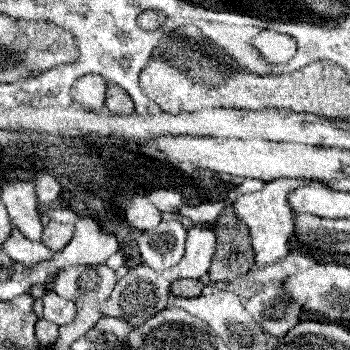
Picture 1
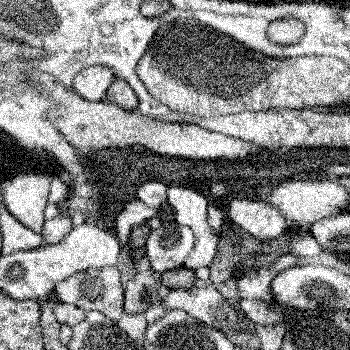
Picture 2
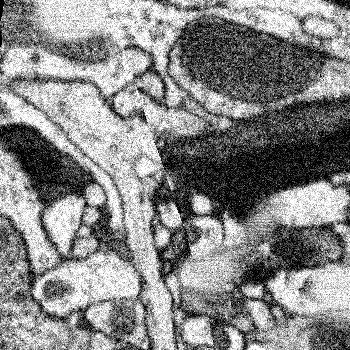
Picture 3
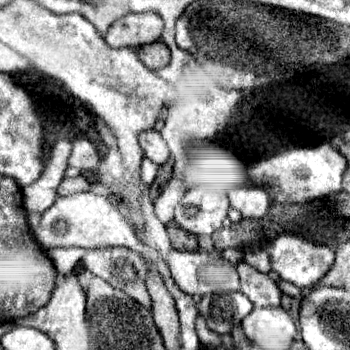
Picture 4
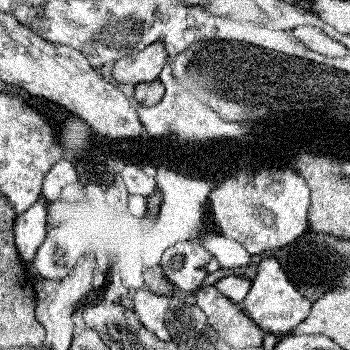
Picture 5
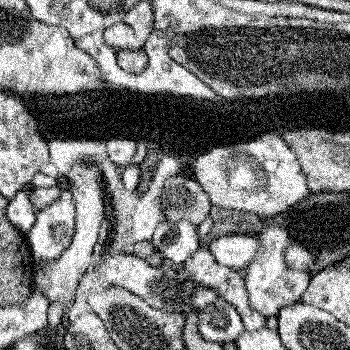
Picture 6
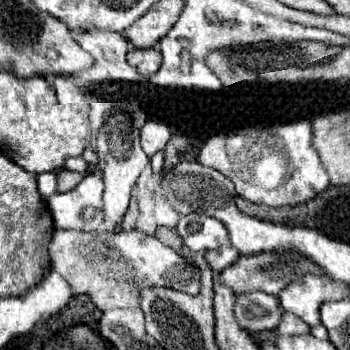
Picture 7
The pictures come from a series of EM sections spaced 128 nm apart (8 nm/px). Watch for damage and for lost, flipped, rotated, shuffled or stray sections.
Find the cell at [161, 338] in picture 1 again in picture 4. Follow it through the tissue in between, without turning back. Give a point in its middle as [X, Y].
[226, 310]

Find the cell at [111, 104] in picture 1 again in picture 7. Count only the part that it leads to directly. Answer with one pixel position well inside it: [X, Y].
[146, 61]

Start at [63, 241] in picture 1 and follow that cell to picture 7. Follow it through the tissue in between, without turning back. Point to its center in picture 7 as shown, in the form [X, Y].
[68, 179]

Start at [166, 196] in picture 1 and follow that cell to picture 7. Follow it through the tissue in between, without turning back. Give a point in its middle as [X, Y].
[156, 134]

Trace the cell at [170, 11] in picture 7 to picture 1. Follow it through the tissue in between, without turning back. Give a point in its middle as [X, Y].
[90, 90]

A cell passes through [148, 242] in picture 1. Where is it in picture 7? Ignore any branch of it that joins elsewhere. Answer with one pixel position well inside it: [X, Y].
[199, 232]

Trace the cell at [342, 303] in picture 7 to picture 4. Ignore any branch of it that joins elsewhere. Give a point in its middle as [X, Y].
[332, 320]

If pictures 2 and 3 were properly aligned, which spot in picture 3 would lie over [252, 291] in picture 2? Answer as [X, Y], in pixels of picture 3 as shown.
[265, 296]

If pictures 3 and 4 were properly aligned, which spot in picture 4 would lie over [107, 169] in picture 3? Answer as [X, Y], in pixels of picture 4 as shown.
[97, 114]

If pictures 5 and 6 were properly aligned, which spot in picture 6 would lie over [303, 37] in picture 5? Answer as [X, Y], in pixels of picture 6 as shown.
[287, 4]

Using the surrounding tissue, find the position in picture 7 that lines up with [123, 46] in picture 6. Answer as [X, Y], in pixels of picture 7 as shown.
[135, 53]

